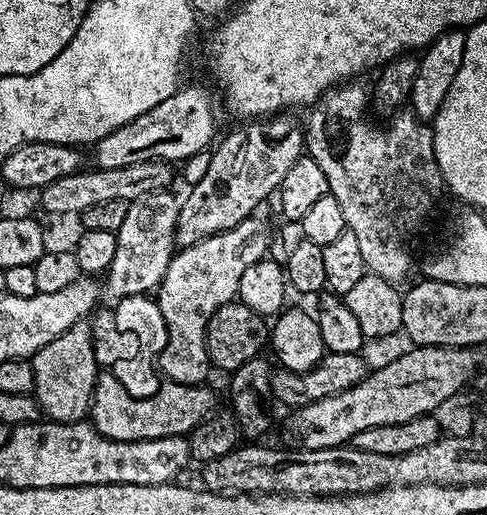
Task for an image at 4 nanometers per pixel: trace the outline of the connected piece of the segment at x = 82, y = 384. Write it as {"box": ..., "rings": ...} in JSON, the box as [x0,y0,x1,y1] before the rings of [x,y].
{"box":[29,322,101,423],"rings":[[[86,322],[75,323],[61,337],[49,341],[42,349],[29,359],[35,378],[34,397],[39,402],[39,410],[48,420],[56,423],[78,423],[88,418],[91,410],[91,398],[95,392],[95,381],[101,374],[99,362],[95,359],[91,344],[91,329]]]}

